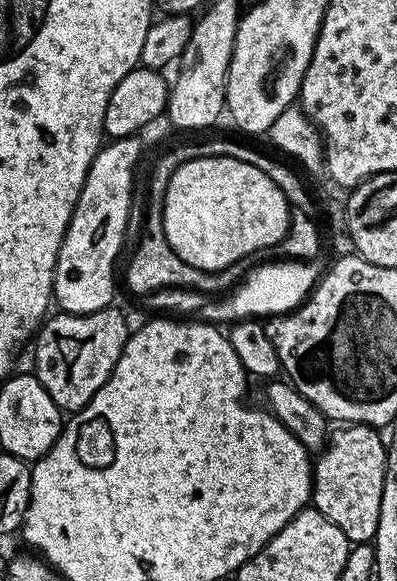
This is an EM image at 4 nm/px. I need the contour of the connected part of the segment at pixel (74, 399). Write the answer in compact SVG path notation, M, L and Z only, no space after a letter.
M109 308L93 314L57 313L49 317L34 338L36 378L50 392L54 404L64 412L82 409L106 384L128 342L129 330L125 311Z

